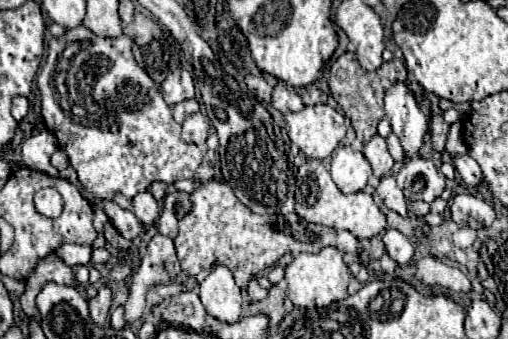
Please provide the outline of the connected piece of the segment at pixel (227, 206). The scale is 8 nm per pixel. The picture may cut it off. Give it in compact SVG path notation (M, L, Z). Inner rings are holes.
M207 181L207 183L201 183L201 187L191 195L191 201L193 201L193 209L189 215L185 215L183 219L179 219L179 233L177 237L173 239L175 241L175 249L177 249L177 257L183 265L183 273L195 277L201 269L213 265L215 261L219 261L221 265L227 265L231 271L233 271L233 277L235 277L235 283L243 289L247 289L247 283L253 275L257 275L259 271L271 267L273 263L277 263L277 259L281 259L285 253L317 253L321 251L323 247L339 247L341 251L345 247L341 247L339 243L339 233L335 229L329 229L329 227L321 227L321 225L309 225L307 221L299 219L295 213L289 215L289 217L277 217L277 215L255 215L251 213L245 205L239 203L239 199L233 195L231 187L225 183L225 181Z

